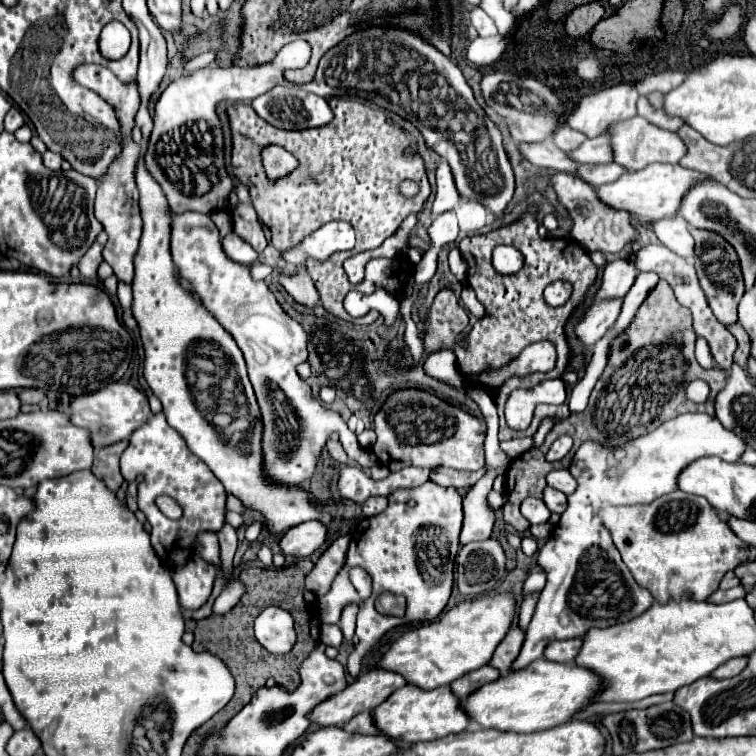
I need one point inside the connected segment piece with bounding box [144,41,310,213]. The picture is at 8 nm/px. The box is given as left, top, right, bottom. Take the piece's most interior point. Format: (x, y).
(184, 155)

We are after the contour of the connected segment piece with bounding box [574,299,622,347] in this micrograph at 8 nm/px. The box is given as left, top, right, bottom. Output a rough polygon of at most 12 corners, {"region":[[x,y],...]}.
{"region":[[622,299],[586,307],[574,335],[592,347],[614,325]]}

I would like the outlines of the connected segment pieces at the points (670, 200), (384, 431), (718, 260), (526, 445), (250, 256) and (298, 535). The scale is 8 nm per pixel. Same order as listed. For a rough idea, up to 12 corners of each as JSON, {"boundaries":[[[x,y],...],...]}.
{"boundaries":[[[652,163],[600,185],[612,209],[642,219],[678,211],[706,175]],[[426,389],[374,415],[380,465],[484,467],[486,419]],[[690,229],[708,305],[736,323],[744,295],[740,259],[718,233]],[[518,437],[514,441],[502,441],[502,451],[510,459],[532,449],[534,439]],[[234,231],[222,239],[224,253],[238,263],[256,263],[258,253]],[[304,521],[280,537],[286,557],[308,557],[326,539],[320,521]]]}

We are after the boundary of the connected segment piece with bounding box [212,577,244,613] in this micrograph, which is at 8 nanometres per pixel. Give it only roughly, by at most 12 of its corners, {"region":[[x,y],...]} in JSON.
{"region":[[228,577],[212,613],[226,613],[244,595],[242,583]]}

